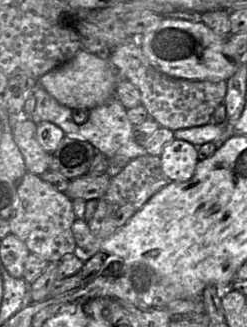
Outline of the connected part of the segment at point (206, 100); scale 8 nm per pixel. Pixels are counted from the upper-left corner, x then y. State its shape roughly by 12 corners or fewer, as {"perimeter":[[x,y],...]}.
{"perimeter":[[137,38],[108,61],[140,92],[150,118],[172,131],[211,122],[226,81],[159,71]]}

